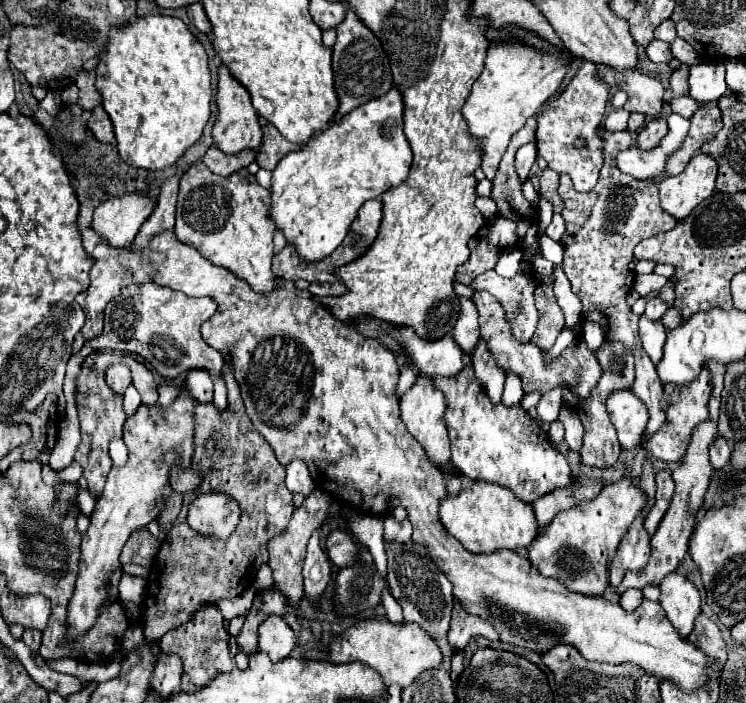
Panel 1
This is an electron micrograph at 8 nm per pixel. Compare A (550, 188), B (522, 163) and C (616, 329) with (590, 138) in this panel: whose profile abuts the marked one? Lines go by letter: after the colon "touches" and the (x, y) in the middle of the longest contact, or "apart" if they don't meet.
A: touches (554, 170)
B: touches (536, 149)
C: touches (599, 171)

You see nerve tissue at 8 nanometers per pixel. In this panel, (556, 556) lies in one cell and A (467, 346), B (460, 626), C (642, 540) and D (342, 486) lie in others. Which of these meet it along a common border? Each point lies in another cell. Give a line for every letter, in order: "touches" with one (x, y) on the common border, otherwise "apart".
A: apart
B: apart
C: touches (617, 549)
D: touches (560, 580)

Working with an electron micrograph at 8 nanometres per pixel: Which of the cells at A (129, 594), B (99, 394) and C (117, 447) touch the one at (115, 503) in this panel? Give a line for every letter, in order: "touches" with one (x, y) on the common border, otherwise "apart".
A: touches (118, 581)
B: touches (105, 481)
C: touches (127, 454)

